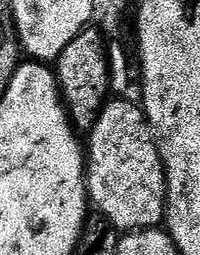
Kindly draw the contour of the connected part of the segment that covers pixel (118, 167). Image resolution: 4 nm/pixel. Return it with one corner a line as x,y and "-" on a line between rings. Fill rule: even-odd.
111,99
100,109
99,116
95,119
94,124
90,126
89,132
91,132
91,142
89,140
86,142
85,156
87,159
87,195
90,204
94,208
96,205
103,212
100,214
120,231
142,231
162,226
167,216
167,170
163,168
163,159
159,155
157,137
150,124
148,124
146,113
136,102
134,105
131,101
114,101
114,99

